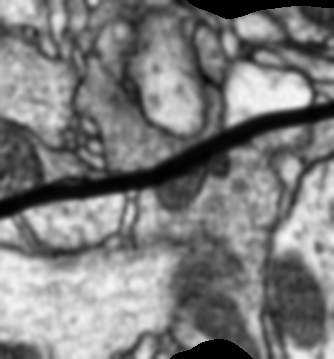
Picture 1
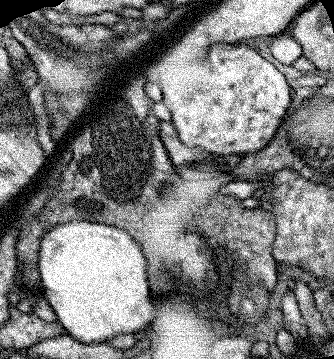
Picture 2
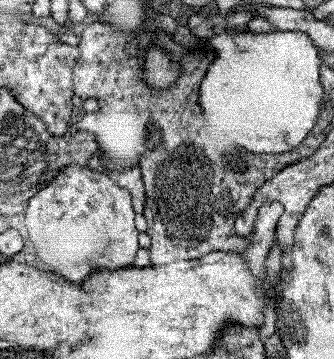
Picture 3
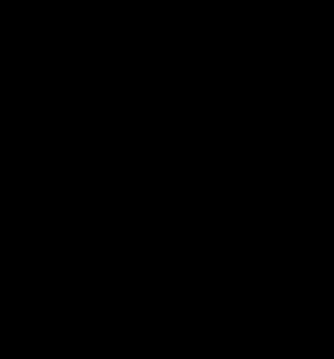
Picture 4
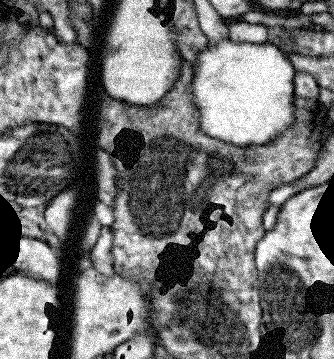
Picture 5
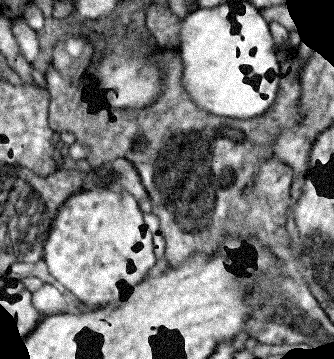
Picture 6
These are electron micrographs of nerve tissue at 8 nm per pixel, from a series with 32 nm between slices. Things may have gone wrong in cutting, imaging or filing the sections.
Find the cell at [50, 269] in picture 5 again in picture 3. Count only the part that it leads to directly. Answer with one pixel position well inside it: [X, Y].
[10, 241]

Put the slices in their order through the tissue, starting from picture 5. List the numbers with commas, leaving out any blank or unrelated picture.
5, 1, 6, 2, 3

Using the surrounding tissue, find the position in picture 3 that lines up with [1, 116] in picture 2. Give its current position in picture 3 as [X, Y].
[303, 319]

